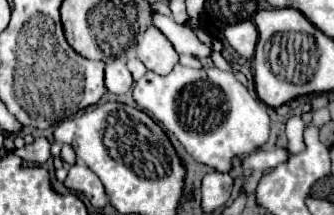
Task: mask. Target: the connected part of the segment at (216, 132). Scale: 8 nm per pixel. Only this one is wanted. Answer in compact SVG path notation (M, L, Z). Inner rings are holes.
M175 65L165 77L147 71L133 83L133 99L165 131L173 133L187 153L215 171L229 171L233 157L253 153L269 139L269 115L265 105L253 97L231 71L217 67L189 69Z

